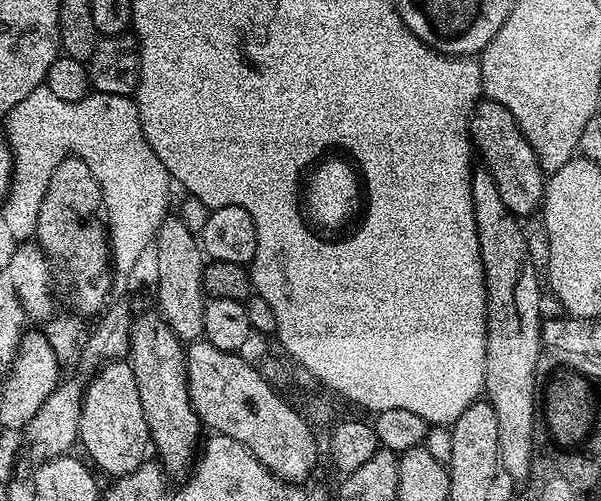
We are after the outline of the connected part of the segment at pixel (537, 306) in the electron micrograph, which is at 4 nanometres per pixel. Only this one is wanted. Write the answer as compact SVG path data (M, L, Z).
M478 168L470 175L472 180L472 212L476 216L476 236L480 240L480 256L486 281L486 384L485 397L496 412L498 429L498 457L500 466L511 479L526 480L535 461L534 450L534 414L536 418L536 400L534 404L534 373L538 370L538 349L543 349L542 290L538 287L540 270L534 267L535 255L530 249L527 231L522 231L519 219L504 204L492 180L492 172Z

